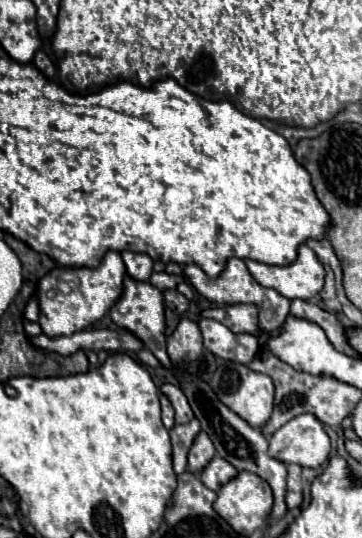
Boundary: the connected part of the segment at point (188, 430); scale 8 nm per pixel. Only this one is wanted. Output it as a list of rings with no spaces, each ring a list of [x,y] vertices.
[[[192,419],[186,425],[174,425],[170,429],[170,439],[172,439],[172,463],[174,463],[174,473],[182,475],[188,469],[188,449],[194,441],[194,437],[200,431],[200,423],[198,419]]]

